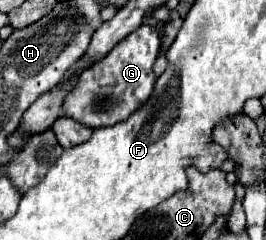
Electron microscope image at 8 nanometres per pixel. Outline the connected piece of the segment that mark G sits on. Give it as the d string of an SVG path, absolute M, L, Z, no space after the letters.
M142 24L136 28L130 36L126 36L122 42L110 50L106 58L84 70L76 82L76 86L68 92L64 98L62 110L64 116L74 118L76 122L88 126L88 128L100 128L100 126L114 126L126 116L134 114L142 104L148 102L148 98L154 92L156 74L152 70L156 56L160 52L160 32L158 26Z

